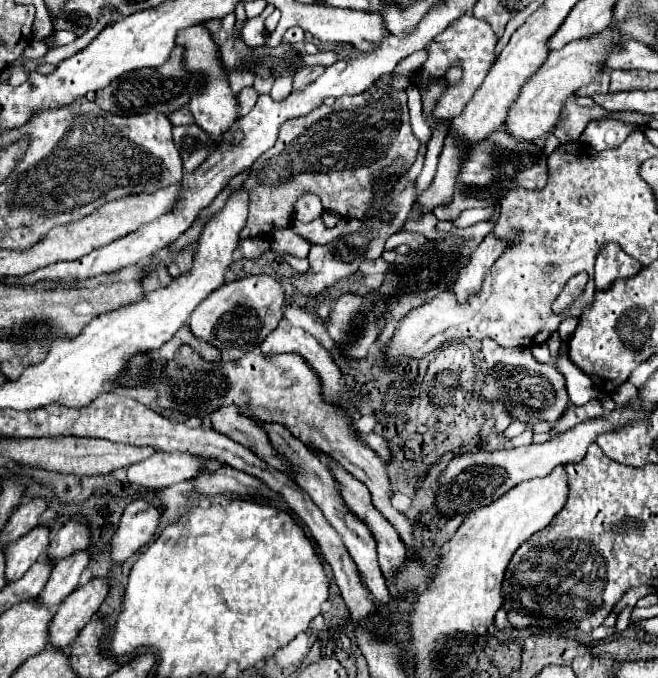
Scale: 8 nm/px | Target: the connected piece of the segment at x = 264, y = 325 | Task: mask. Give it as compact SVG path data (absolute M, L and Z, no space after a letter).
M245 276L239 280L227 282L225 286L221 286L221 290L213 290L213 294L209 294L209 298L205 298L205 302L201 302L201 306L197 306L197 310L193 310L187 326L193 336L215 346L223 354L223 358L241 358L241 354L253 350L253 346L259 346L267 338L267 334L271 330L275 330L275 326L283 318L283 312L281 312L283 304L285 304L285 294L283 294L281 284L275 282L275 278Z

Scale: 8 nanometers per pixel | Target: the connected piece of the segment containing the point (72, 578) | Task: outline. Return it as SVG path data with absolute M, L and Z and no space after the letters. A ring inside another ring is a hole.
M89 550L73 552L69 558L63 558L55 564L45 590L39 596L39 602L45 606L55 604L55 608L79 586L79 576L89 564Z

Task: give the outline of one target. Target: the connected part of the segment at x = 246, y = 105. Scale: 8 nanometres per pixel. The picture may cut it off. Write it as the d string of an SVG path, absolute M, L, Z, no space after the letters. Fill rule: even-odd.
M243 88L241 90L241 94L239 94L239 102L241 102L239 114L240 117L251 111L251 108L255 106L255 102L257 102L257 90L255 88Z

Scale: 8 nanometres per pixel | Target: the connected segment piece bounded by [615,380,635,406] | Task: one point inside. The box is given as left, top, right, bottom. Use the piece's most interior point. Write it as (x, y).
(626, 391)

